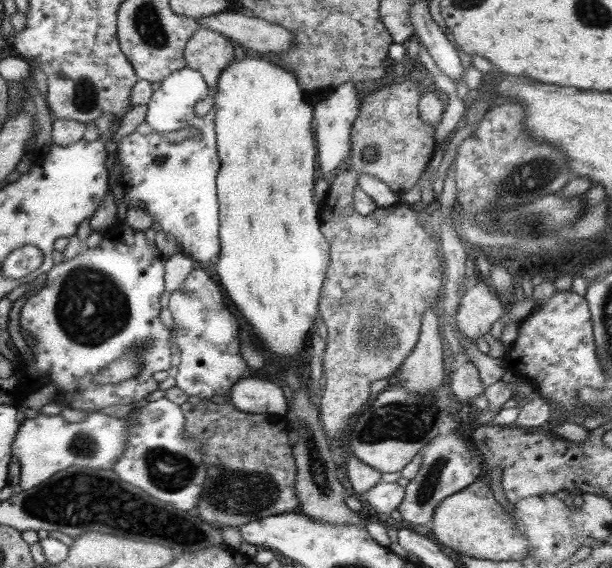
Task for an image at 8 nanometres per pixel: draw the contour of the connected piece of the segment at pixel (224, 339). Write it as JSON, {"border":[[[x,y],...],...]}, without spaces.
{"border":[[[195,268],[184,279],[182,286],[169,298],[168,309],[178,324],[173,340],[180,349],[180,365],[177,366],[176,386],[190,396],[209,399],[211,396],[229,396],[231,386],[240,378],[248,378],[255,370],[246,365],[240,355],[240,323],[228,311],[224,296],[216,283],[204,270]]]}

